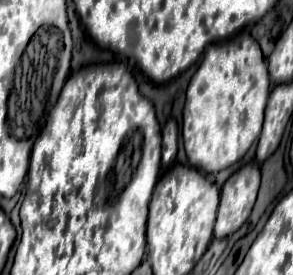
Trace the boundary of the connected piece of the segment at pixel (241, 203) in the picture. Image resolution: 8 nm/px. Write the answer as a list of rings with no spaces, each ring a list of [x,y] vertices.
[[[256,161],[246,163],[228,177],[220,191],[220,209],[214,227],[214,237],[222,239],[250,217],[260,187],[260,165]]]

